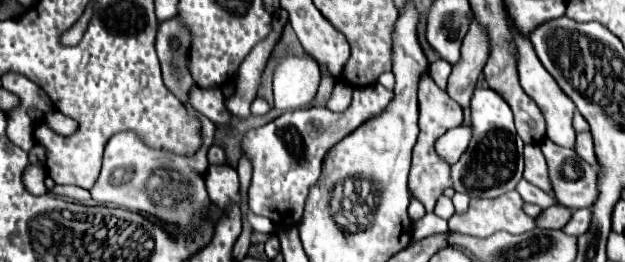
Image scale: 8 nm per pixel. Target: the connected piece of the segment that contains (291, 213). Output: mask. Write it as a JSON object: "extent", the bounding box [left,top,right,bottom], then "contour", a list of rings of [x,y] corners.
{"extent":[242,83,394,231],"contour":[[[380,83],[368,87],[354,87],[352,105],[344,113],[334,113],[330,109],[312,109],[312,107],[296,109],[296,111],[282,113],[278,119],[274,119],[272,123],[260,129],[248,131],[242,141],[242,147],[244,147],[244,155],[252,159],[252,167],[254,167],[252,183],[248,189],[250,209],[258,215],[268,217],[274,223],[276,231],[296,227],[304,213],[310,187],[316,185],[316,181],[320,179],[326,153],[346,135],[356,131],[362,123],[384,113],[384,109],[390,105],[392,99],[394,99],[394,91],[386,89]]]}

